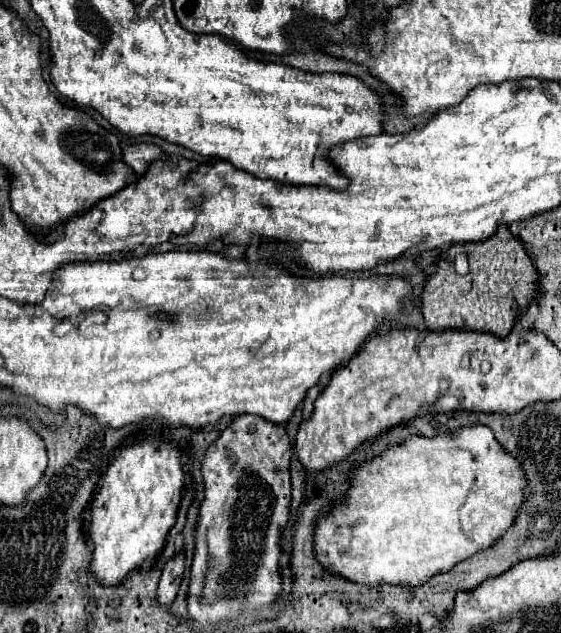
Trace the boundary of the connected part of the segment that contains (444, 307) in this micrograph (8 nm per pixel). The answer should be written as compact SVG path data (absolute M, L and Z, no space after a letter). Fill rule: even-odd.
M499 224L497 232L483 242L453 244L439 254L435 272L427 278L421 292L421 312L429 330L443 328L471 328L507 336L513 328L515 314L527 310L537 292L537 270L527 256L519 238L515 238L507 224ZM455 254L467 254L469 272L459 276L453 268Z

